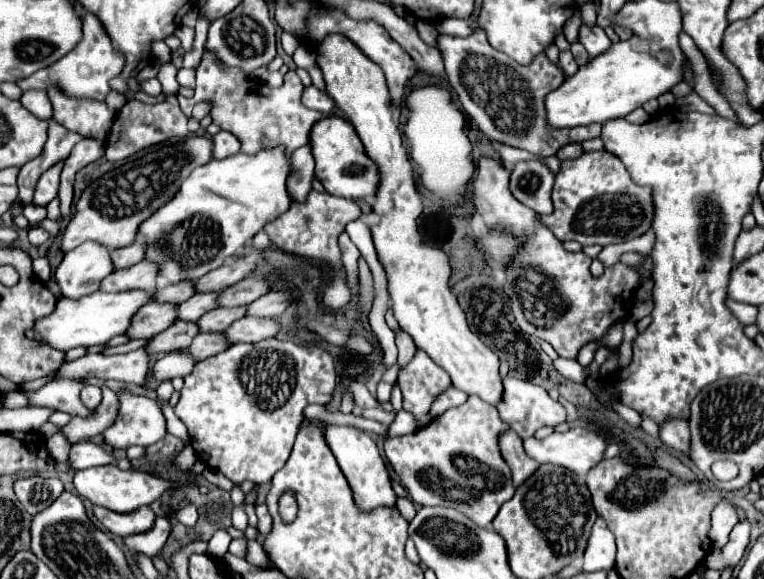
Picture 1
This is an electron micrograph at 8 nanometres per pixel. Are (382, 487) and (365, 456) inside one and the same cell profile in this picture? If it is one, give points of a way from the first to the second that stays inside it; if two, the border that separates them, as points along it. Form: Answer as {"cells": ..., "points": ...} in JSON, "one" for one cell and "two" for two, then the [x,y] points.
{"cells":"one","points":[[365,474]]}

